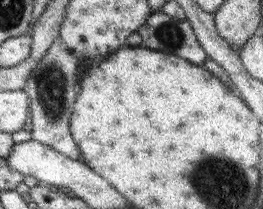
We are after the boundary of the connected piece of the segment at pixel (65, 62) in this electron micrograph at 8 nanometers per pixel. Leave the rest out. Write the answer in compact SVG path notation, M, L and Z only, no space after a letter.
M61 36L49 46L49 50L43 54L43 58L37 62L37 66L31 70L29 78L27 78L26 85L23 90L27 94L31 109L31 139L36 142L41 142L44 146L57 150L62 156L72 160L80 160L79 146L74 142L72 133L70 132L70 118L73 113L75 98L77 98L77 90L75 90L75 83L77 82L77 56L65 46Z

